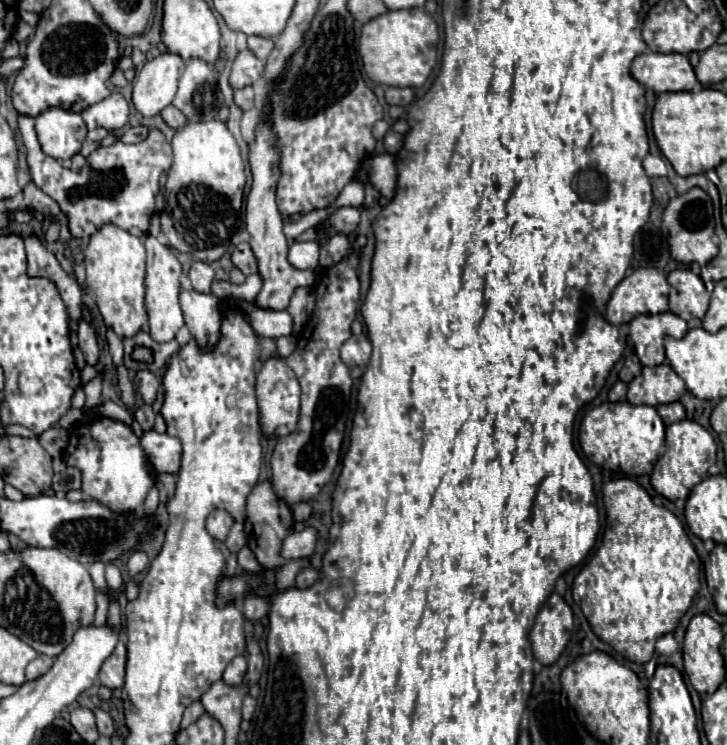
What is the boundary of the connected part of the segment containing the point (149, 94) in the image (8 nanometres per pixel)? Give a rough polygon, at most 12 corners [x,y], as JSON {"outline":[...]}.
{"outline":[[160,54],[136,76],[132,104],[156,116],[172,104],[184,60]]}

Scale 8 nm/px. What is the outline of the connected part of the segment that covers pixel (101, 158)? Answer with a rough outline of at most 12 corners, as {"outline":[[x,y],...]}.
{"outline":[[18,116],[32,180],[72,238],[148,236],[172,148],[160,130],[100,146],[74,172]]}

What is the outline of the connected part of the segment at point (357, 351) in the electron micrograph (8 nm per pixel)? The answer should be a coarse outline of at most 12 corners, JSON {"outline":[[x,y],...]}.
{"outline":[[364,334],[350,336],[340,358],[350,368],[366,366],[372,346]]}

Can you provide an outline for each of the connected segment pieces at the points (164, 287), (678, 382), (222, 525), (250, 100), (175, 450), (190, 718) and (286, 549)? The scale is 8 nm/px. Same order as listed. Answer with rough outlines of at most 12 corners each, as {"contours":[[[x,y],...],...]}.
{"contours":[[[146,238],[150,336],[168,342],[184,326],[182,264]],[[668,364],[642,368],[628,402],[660,406],[680,400],[684,380]],[[214,510],[206,520],[212,538],[224,542],[234,518]],[[252,86],[234,90],[234,102],[242,110],[254,106]],[[150,430],[140,446],[158,474],[178,474],[182,444]],[[200,700],[192,702],[182,720],[182,728],[190,726],[204,714]],[[304,528],[284,538],[286,560],[308,558],[316,546],[316,530]]]}

